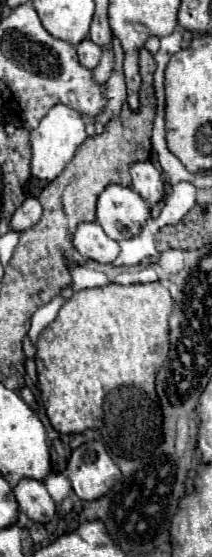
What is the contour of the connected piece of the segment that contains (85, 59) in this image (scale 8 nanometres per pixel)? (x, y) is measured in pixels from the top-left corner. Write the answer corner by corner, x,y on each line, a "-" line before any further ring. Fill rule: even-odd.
84,39
78,45
78,59
86,69
94,69
100,63
100,57
102,57
102,49
94,45
90,39

